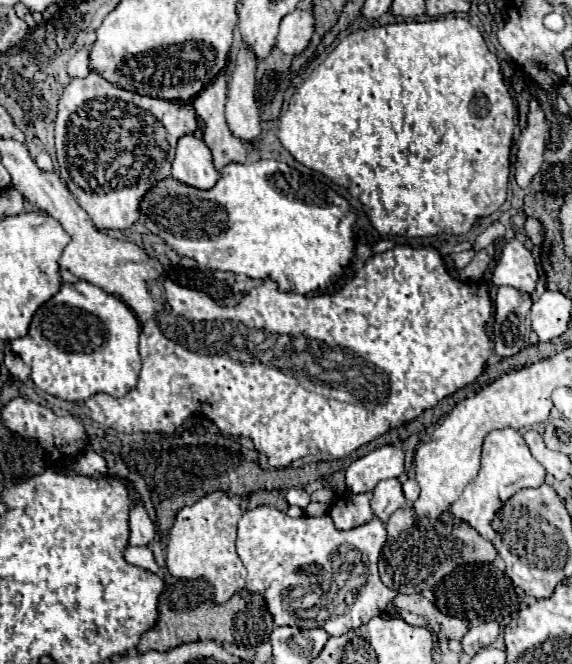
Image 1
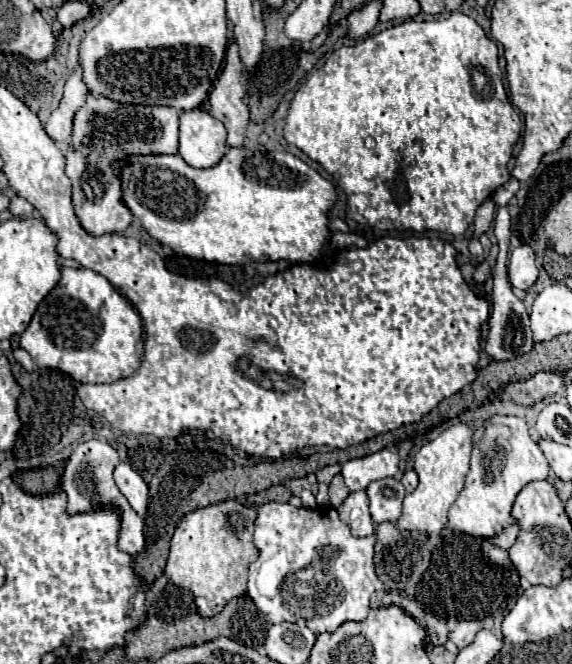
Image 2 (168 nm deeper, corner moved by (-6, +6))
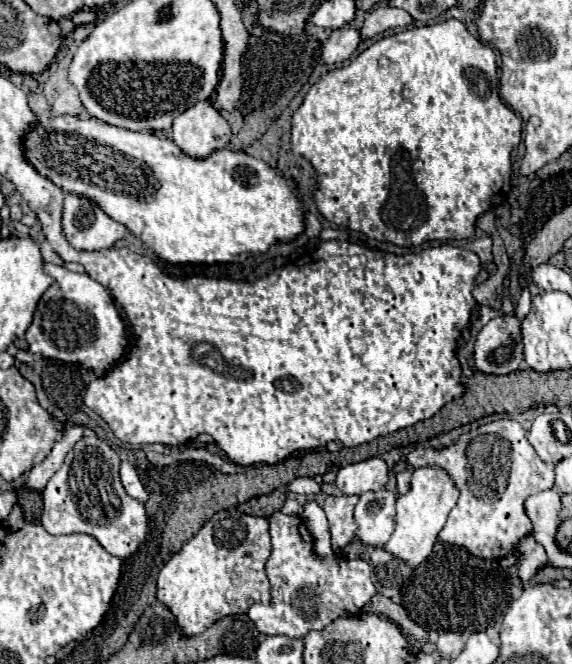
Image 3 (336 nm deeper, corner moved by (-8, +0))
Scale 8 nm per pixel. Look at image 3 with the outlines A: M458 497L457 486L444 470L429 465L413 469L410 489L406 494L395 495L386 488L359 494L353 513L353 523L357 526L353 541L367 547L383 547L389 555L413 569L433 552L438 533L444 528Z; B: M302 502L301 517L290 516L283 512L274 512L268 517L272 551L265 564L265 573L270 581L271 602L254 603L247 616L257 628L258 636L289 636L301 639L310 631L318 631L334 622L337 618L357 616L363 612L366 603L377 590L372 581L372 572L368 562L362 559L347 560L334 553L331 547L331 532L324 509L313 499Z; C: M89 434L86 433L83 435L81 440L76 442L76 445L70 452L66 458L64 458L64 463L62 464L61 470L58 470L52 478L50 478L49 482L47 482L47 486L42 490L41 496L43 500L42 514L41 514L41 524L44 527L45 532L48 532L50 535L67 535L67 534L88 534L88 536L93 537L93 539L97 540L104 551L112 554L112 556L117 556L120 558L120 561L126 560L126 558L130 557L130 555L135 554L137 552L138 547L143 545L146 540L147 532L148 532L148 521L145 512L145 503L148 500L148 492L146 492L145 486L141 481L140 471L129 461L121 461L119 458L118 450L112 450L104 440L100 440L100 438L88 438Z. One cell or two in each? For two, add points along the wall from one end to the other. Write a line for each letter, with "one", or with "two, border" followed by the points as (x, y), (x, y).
A: two, border (397, 495), (394, 502), (395, 514), (392, 517), (392, 530), (383, 546)
B: two, border (301, 516), (302, 521), (314, 540), (315, 553), (320, 558), (331, 557), (335, 554)
C: two, border (121, 461), (118, 475), (123, 487), (132, 497), (144, 503)

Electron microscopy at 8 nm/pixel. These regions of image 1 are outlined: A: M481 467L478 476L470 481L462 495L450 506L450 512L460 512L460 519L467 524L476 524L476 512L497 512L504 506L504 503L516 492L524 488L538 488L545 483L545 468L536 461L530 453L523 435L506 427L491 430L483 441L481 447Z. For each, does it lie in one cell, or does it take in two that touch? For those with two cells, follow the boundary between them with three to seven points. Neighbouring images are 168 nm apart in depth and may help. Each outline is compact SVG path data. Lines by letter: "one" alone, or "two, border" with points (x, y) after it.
A: one

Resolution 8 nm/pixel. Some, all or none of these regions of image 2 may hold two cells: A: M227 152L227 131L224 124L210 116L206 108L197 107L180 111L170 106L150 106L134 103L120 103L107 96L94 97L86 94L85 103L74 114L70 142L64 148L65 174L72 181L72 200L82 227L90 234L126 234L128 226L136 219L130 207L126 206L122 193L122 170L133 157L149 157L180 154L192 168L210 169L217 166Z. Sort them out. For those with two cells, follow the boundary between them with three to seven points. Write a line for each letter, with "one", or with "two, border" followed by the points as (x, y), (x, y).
A: two, border (181, 111), (178, 119), (178, 152)

